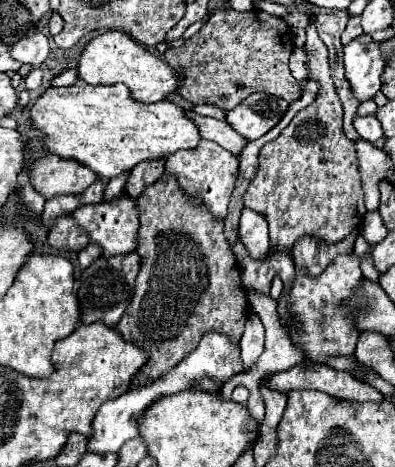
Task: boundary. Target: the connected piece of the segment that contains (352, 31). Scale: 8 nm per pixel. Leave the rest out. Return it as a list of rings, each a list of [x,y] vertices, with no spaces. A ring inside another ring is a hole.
[[[351,17],[349,23],[347,23],[347,27],[345,27],[345,31],[343,31],[343,35],[341,35],[343,37],[343,45],[349,43],[351,39],[355,39],[361,33],[363,33],[363,29],[361,29],[361,17]]]

